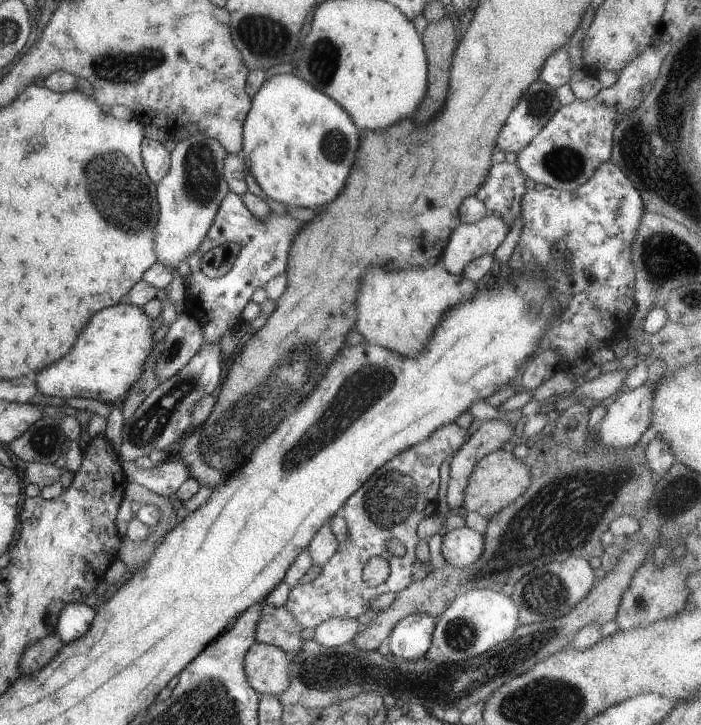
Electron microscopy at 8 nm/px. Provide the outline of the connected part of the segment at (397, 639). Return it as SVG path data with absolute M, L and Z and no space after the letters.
M409 614L399 620L387 638L389 653L403 661L420 659L429 650L435 621L429 614Z

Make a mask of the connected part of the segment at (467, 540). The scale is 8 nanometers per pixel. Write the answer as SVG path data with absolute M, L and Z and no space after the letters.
M469 527L449 530L442 536L440 550L447 565L467 568L483 552L483 536Z

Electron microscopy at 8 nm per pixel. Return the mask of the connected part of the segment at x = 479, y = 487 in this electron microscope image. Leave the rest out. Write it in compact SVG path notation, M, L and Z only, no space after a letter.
M503 449L482 456L469 471L469 478L463 490L462 507L467 512L477 512L479 516L488 519L527 490L531 482L529 469L524 459L516 458L511 452Z

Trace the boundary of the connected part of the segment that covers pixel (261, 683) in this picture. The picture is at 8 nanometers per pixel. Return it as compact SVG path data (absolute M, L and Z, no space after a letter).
M254 641L243 660L245 678L258 695L278 697L289 686L289 661L290 654L284 650Z

